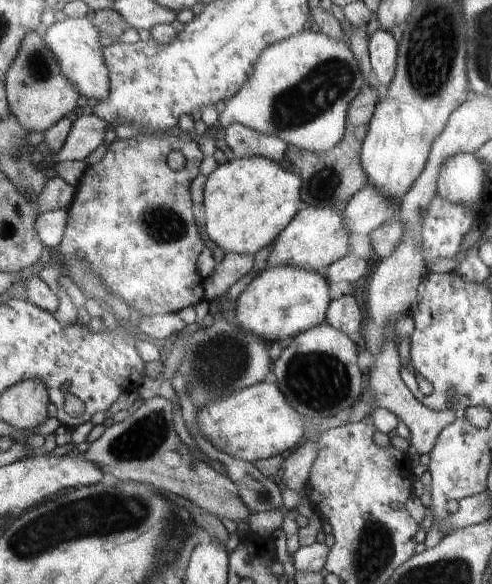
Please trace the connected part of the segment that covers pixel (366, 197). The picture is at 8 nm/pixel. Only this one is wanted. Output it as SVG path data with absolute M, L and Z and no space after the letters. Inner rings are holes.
M370 186L356 192L350 197L342 210L348 234L367 235L376 227L389 223L394 219L396 202L386 202L386 198L378 196Z

